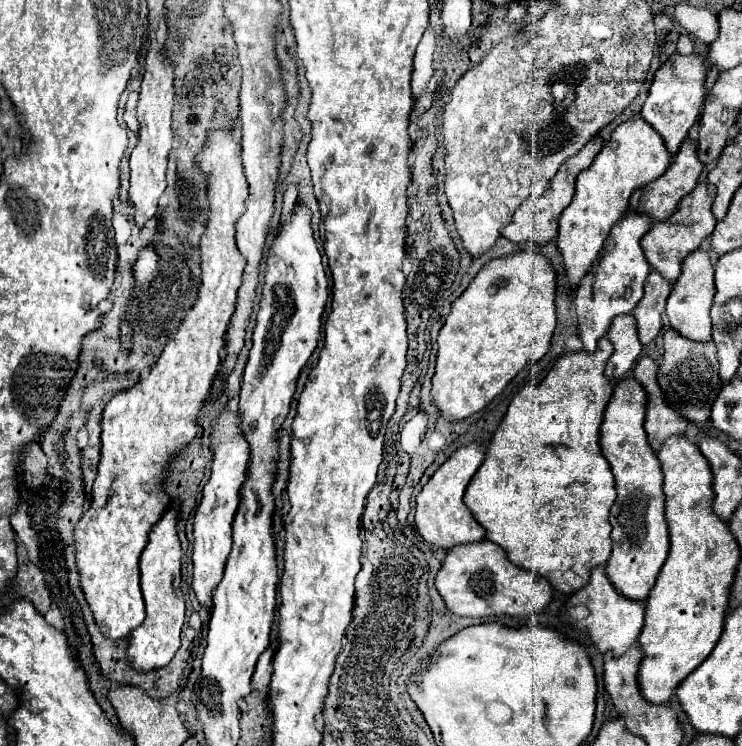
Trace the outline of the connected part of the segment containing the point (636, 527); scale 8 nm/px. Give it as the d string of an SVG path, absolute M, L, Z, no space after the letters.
M633 378L621 380L605 408L605 418L601 424L601 438L599 446L603 456L607 458L611 472L615 476L615 490L617 500L611 506L609 522L613 526L613 552L607 562L607 578L615 586L619 594L625 598L643 602L655 580L657 574L667 560L669 550L669 536L667 536L667 522L665 522L665 496L661 490L663 474L659 468L659 460L651 450L643 420L645 420L645 392L639 382Z

